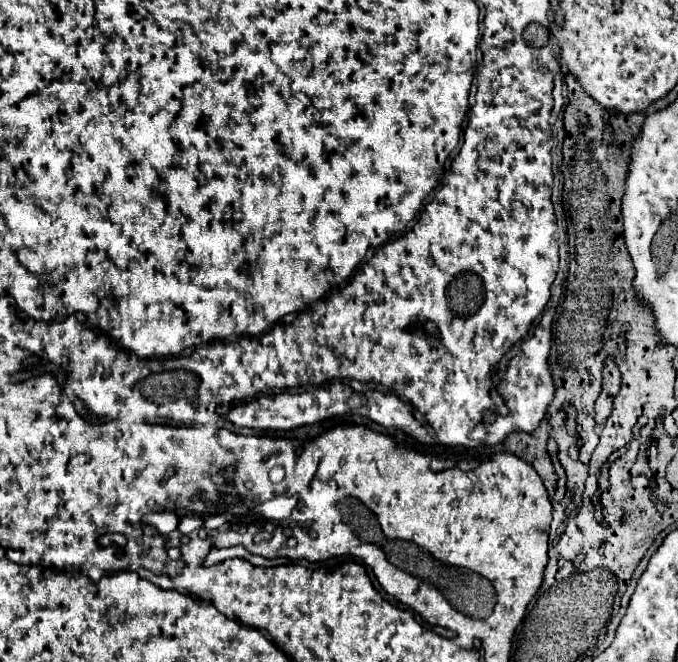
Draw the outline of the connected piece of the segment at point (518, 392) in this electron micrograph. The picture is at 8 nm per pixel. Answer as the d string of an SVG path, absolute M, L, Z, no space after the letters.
M555 308L546 310L534 335L529 340L521 343L521 352L517 356L513 356L507 364L505 370L505 378L503 382L497 386L499 396L505 400L505 406L509 410L507 418L497 418L495 422L486 424L488 434L484 444L494 445L505 440L505 436L509 436L511 432L527 432L533 434L537 430L537 426L541 424L541 420L547 414L549 404L555 398L555 382L549 370L549 354L551 354L551 334L552 325L555 319Z

